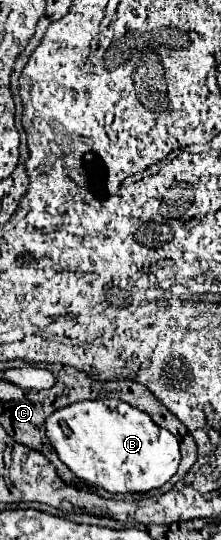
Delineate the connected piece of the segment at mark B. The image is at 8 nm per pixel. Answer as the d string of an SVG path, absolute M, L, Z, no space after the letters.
M84 400L64 406L46 418L44 428L58 458L72 470L74 476L114 494L148 492L159 488L160 484L166 484L176 474L180 464L178 440L168 430L156 426L148 414L132 408L122 400Z

